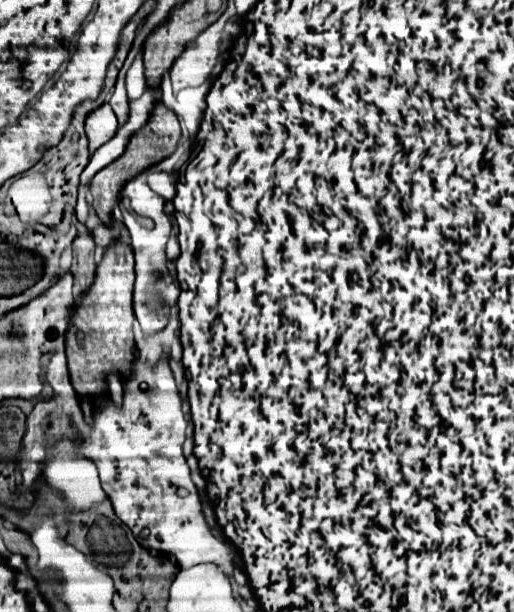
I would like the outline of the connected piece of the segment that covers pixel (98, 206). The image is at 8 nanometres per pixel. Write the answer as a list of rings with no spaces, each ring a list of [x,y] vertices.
[[[155,102],[155,108],[153,112],[149,114],[149,120],[145,122],[145,126],[135,132],[129,142],[127,142],[127,148],[125,152],[113,160],[109,166],[105,166],[101,172],[97,172],[91,180],[91,194],[93,194],[93,210],[97,212],[97,216],[103,220],[103,222],[109,222],[111,218],[111,210],[113,210],[113,204],[119,196],[119,190],[123,188],[123,184],[127,180],[131,180],[135,176],[135,172],[139,174],[143,168],[163,160],[165,156],[169,156],[175,146],[177,146],[177,140],[179,140],[179,134],[181,134],[181,128],[179,128],[179,120],[175,116],[173,110],[169,110],[163,102]]]

